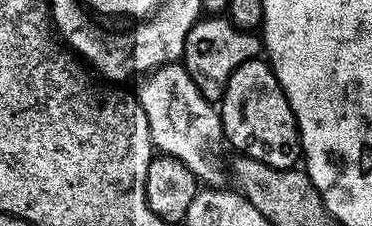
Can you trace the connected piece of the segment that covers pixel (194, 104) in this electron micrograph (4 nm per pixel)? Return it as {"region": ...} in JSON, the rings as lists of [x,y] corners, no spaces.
{"region":[[[182,62],[160,63],[142,76],[137,90],[141,109],[149,117],[151,145],[156,152],[180,159],[203,181],[207,175],[207,154],[223,139],[223,120],[220,119],[216,104],[211,103],[193,85],[193,77],[183,68]]]}

